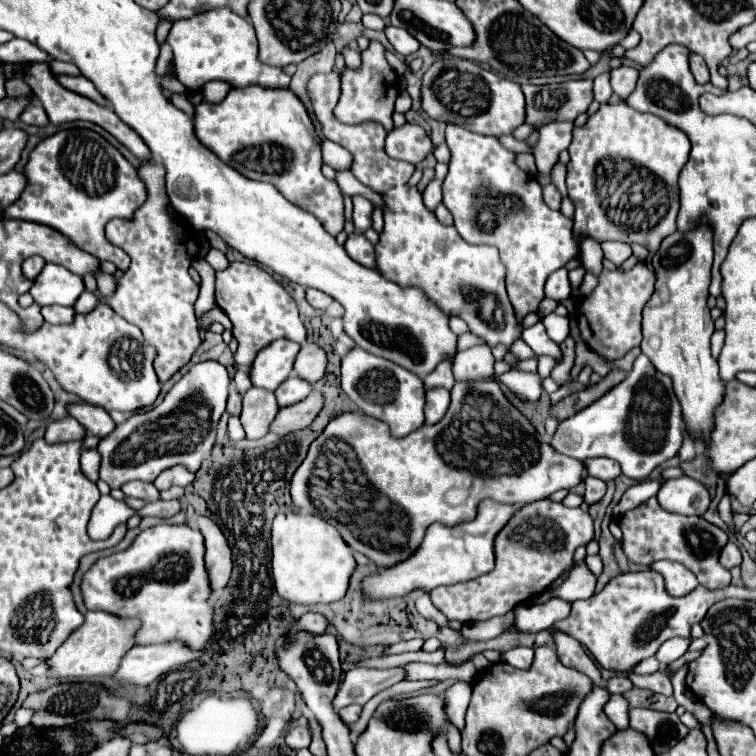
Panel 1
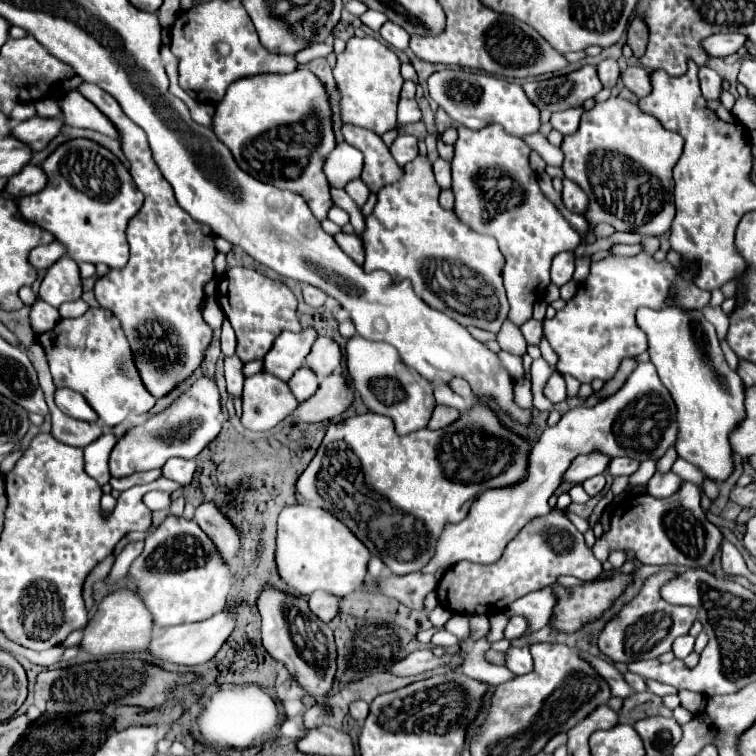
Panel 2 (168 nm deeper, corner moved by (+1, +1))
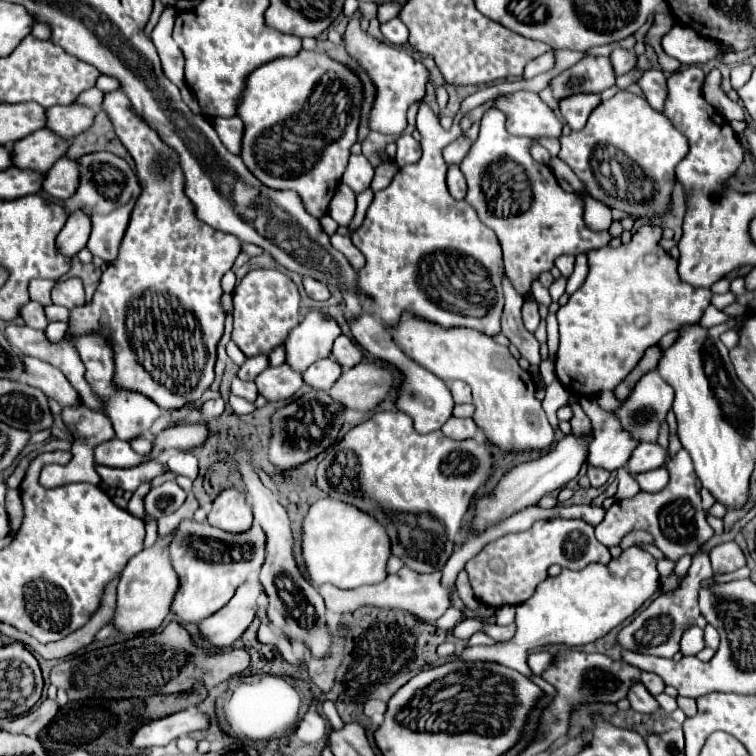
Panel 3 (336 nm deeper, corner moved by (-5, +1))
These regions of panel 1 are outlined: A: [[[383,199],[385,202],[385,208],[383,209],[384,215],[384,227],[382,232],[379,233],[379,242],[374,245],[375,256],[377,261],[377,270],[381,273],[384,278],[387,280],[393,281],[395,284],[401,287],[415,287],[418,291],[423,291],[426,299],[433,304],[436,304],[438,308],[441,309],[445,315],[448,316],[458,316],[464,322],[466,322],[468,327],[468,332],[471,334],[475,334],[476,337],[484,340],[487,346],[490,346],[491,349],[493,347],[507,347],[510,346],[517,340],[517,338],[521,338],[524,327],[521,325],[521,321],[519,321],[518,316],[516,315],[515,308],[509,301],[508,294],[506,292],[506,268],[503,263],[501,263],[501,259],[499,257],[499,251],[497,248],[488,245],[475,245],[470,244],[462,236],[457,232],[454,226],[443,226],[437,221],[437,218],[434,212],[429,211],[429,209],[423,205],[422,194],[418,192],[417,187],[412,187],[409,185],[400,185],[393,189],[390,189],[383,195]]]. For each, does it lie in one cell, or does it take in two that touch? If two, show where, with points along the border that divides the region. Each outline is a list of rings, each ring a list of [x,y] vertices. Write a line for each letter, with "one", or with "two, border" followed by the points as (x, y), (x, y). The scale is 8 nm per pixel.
A: one

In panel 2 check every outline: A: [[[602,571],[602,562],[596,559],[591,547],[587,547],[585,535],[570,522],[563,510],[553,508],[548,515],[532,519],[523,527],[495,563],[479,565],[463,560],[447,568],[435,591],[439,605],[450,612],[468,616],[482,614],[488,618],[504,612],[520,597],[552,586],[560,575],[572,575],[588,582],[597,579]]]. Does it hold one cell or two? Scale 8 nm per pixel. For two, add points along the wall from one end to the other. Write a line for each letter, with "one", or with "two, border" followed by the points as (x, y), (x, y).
A: one

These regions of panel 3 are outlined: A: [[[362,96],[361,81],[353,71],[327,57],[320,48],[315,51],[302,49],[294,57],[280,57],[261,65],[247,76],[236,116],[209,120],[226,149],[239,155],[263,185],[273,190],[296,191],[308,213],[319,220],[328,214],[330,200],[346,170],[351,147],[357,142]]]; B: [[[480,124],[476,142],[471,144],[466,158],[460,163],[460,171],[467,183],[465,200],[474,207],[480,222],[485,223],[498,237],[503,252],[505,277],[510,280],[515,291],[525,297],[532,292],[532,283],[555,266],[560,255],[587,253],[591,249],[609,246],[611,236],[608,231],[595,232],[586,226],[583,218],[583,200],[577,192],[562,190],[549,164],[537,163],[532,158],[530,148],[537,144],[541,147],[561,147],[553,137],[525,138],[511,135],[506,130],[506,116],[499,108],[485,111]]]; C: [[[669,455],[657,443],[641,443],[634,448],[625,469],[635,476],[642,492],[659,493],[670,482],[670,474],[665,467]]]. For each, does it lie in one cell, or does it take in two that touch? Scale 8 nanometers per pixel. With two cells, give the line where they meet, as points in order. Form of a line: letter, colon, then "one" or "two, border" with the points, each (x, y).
A: two, border (236, 116), (242, 122), (239, 154)
B: one
C: two, border (664, 466), (662, 465), (634, 475)

